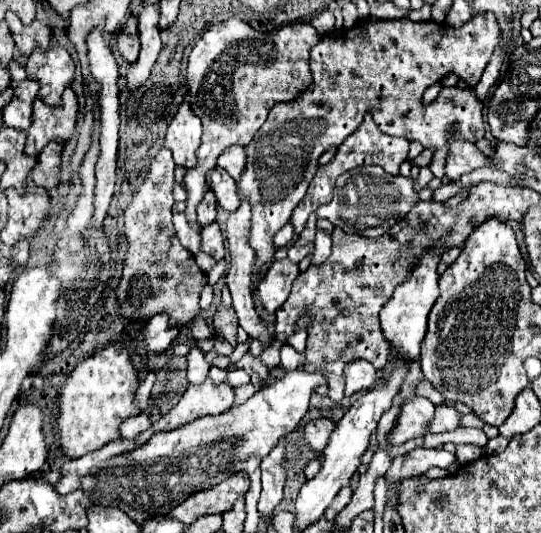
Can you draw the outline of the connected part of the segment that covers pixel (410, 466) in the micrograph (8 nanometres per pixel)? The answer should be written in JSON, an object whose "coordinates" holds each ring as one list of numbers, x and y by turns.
{"coordinates":[[417,448,411,450,405,456,399,456,393,460,385,482,395,482,397,488,397,504,399,504,399,482,403,478,413,478,413,476,421,476,425,474,429,468,439,466,439,468,449,468,455,462,455,454,449,454,445,450,427,450,427,448]]}

